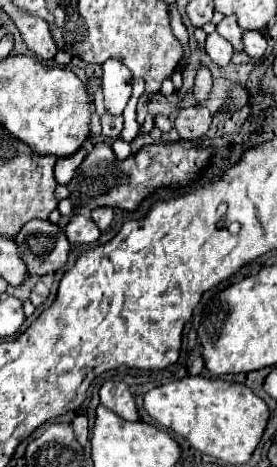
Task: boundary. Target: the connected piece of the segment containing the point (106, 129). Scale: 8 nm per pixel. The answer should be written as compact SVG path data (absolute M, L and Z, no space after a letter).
M103 115L101 125L103 125L103 135L105 137L117 137L121 133L121 129L123 129L123 117Z

